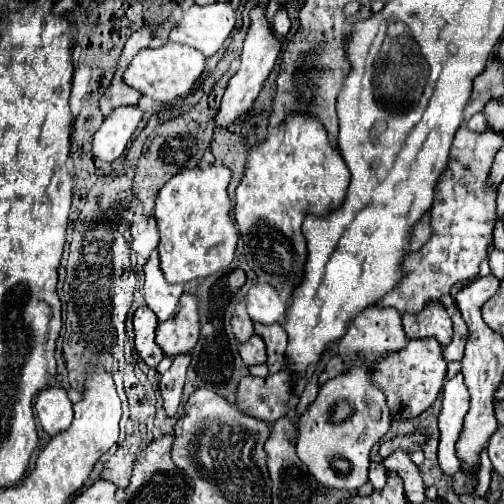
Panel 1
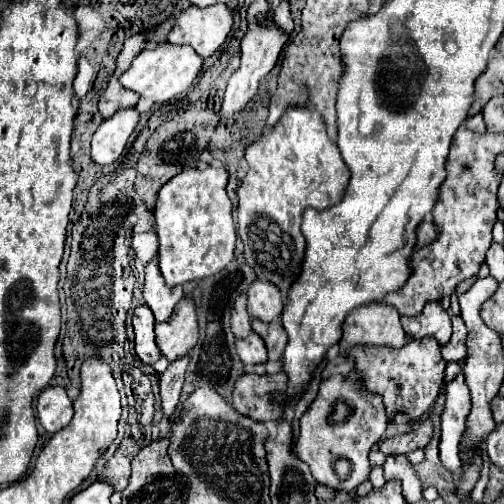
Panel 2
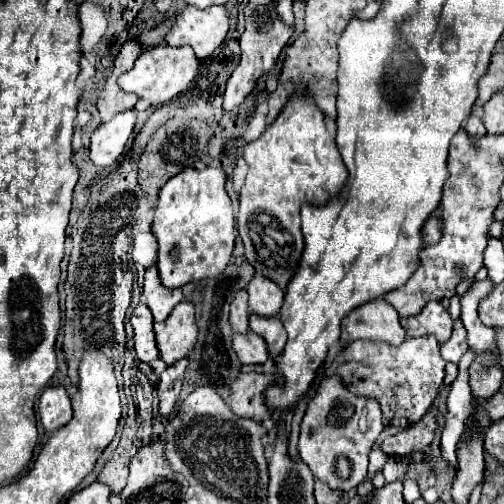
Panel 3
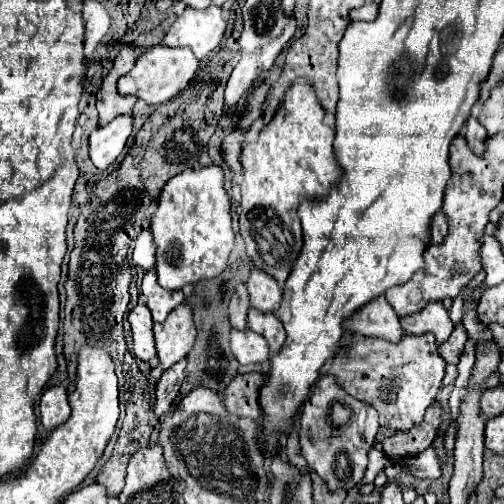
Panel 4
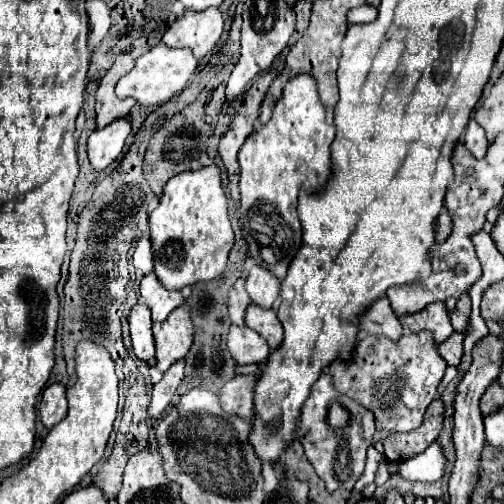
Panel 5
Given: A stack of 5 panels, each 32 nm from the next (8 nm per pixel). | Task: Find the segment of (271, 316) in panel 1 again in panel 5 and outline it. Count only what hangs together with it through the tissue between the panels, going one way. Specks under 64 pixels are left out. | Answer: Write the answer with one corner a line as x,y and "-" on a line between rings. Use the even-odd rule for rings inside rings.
252,266
246,278
246,290
250,294
252,304
260,308
276,308
280,300
280,282
270,272
264,272
260,266

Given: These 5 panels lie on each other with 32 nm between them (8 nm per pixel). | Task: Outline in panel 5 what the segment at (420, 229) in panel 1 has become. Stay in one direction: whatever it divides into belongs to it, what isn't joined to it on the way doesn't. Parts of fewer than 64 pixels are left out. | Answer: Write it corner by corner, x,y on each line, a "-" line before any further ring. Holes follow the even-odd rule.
444,210
444,212
438,216
438,220
436,220
436,242
438,242
438,244
440,244
440,242
444,242
444,240
448,238
450,230
452,230
450,212
446,212
446,210

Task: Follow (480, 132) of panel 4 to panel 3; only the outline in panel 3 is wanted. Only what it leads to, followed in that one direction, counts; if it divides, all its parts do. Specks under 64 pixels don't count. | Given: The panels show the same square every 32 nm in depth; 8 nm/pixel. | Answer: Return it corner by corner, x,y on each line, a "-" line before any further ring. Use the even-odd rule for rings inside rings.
472,114
470,118
468,118
468,122
466,122
466,132
470,132
472,136
482,136
482,134
486,134
486,128
484,128
484,124
482,124
482,120
476,116
476,114

